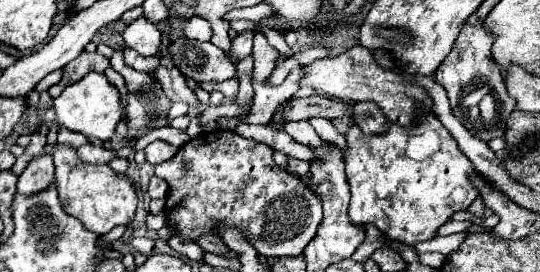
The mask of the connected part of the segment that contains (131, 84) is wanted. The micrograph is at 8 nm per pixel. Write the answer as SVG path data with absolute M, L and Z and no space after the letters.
M121 48L115 50L111 56L111 68L123 74L129 90L129 102L127 102L127 120L129 120L129 138L133 140L143 128L159 128L165 126L167 110L171 108L171 102L165 98L163 90L159 86L153 86L155 80L147 72L139 72L129 68L123 62Z

